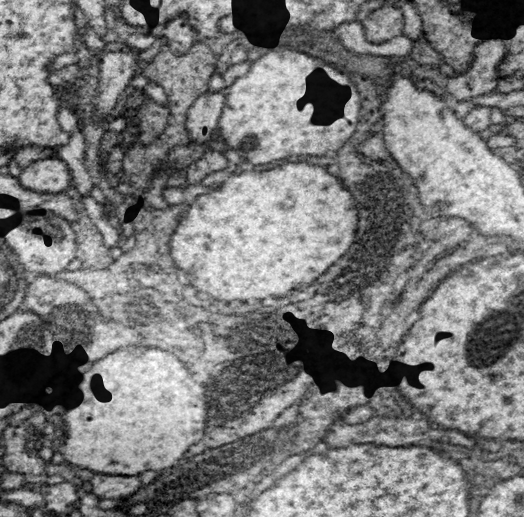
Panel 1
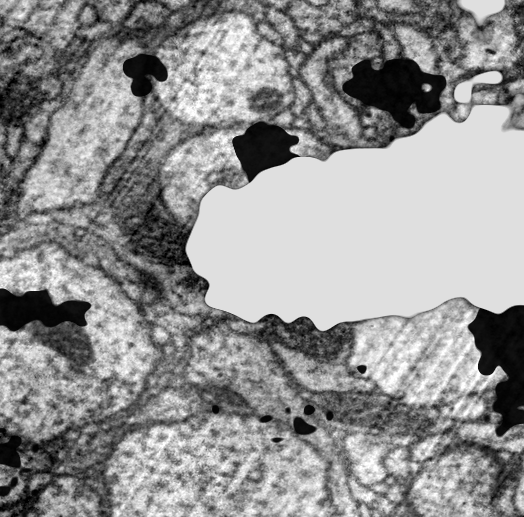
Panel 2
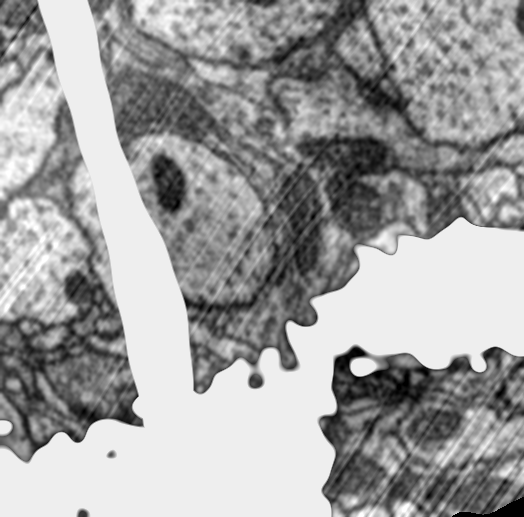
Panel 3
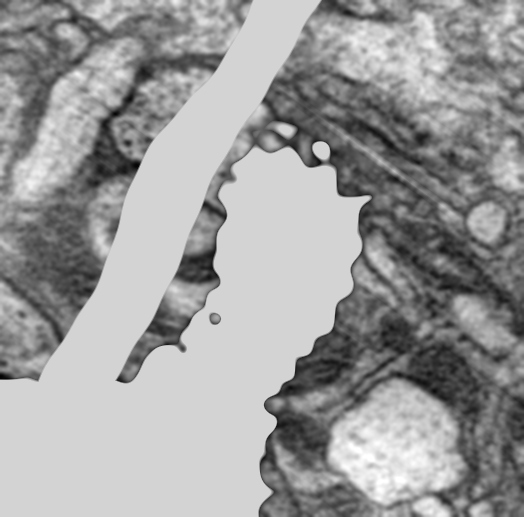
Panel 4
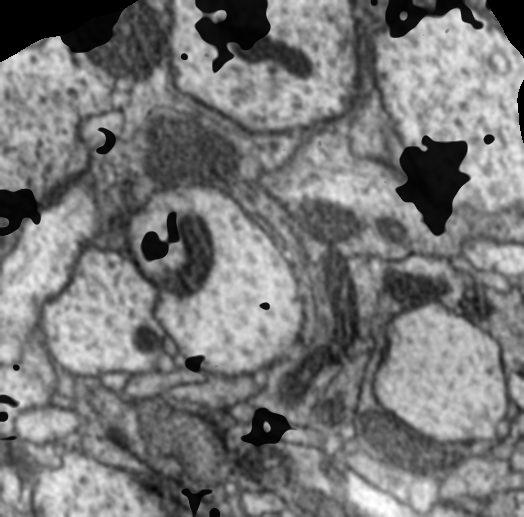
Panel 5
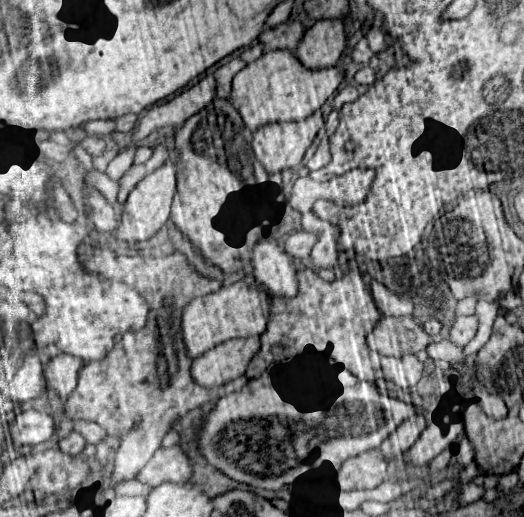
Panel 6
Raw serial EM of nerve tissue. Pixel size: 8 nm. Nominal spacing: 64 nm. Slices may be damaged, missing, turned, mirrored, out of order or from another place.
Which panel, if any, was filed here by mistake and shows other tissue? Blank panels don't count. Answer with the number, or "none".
6

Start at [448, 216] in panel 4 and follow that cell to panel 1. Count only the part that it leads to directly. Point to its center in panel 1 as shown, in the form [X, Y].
[117, 67]

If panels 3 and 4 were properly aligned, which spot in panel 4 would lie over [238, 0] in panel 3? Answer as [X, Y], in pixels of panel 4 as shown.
[6, 369]

